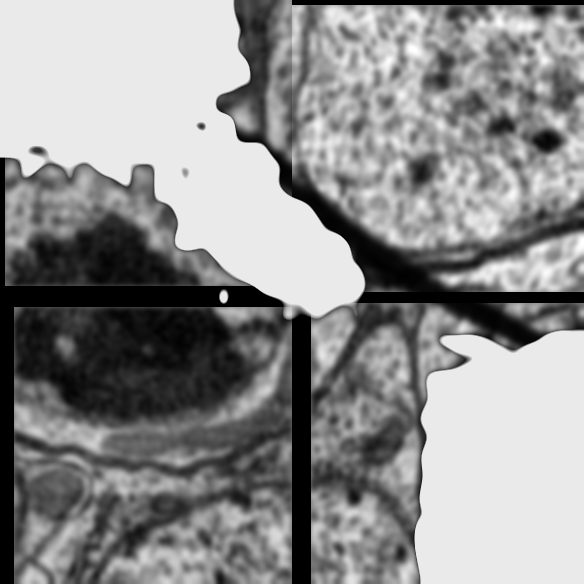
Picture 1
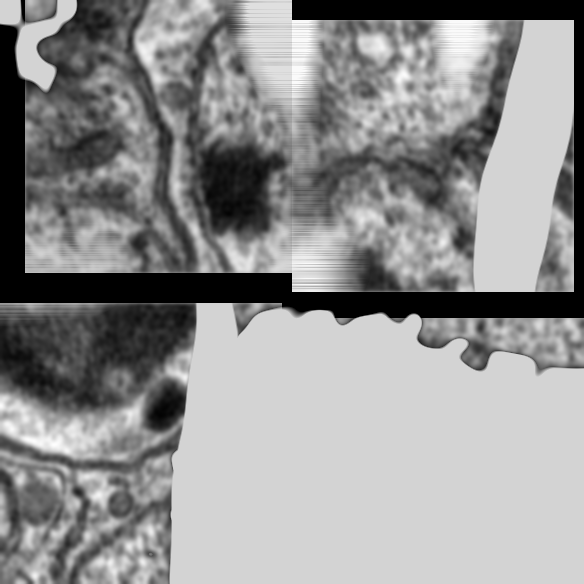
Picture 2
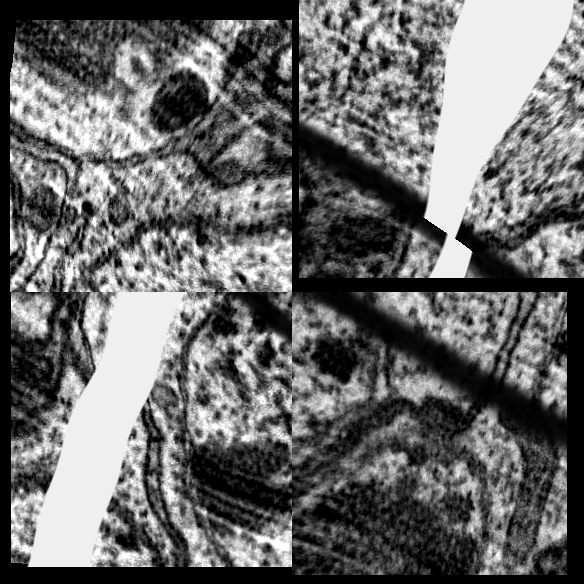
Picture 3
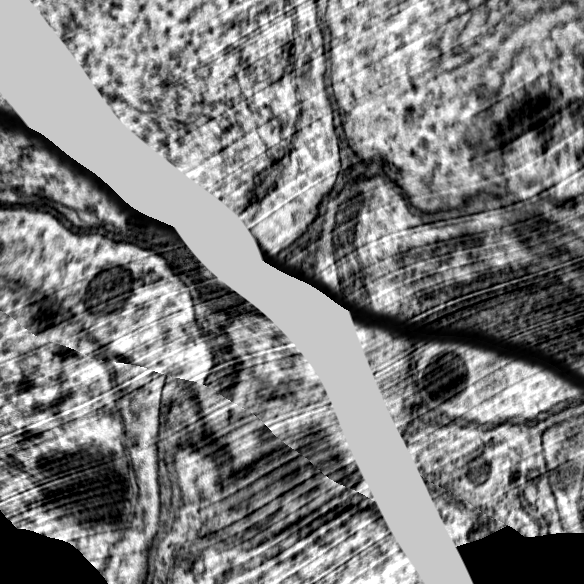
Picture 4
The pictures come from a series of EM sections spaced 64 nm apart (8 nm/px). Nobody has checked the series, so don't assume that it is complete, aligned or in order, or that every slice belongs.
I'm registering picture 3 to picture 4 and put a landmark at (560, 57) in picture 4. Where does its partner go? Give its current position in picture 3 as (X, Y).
(306, 311)

